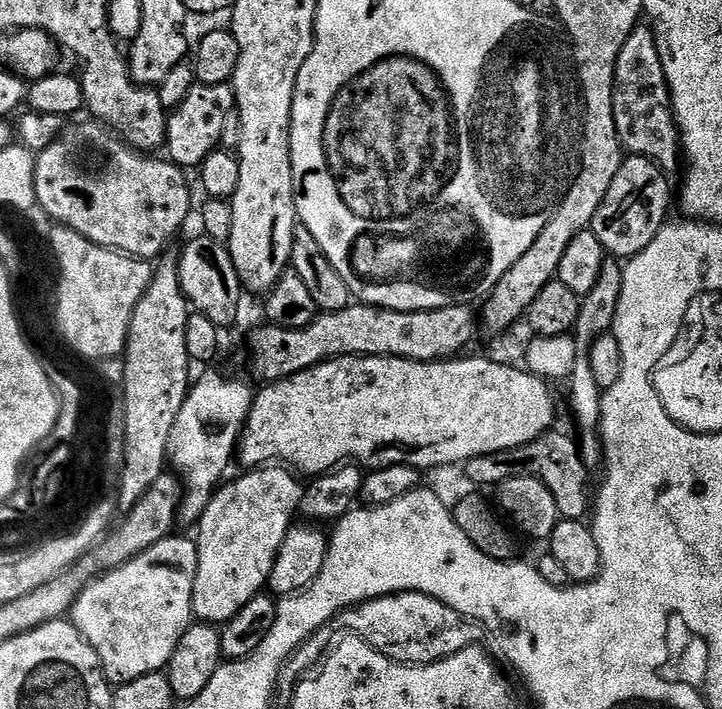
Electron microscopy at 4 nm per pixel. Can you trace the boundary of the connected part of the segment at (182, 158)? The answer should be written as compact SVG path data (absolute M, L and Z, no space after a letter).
M196 82L185 101L169 115L166 153L177 168L185 170L199 169L210 153L221 147L224 127L228 124L228 115L233 115L236 106L236 94L231 83L206 85Z

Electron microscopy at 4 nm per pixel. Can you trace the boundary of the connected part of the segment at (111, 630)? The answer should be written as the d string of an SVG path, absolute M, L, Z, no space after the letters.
M173 534L121 568L96 577L76 599L70 619L98 654L113 685L164 672L182 634L194 623L192 599L198 570L195 539Z

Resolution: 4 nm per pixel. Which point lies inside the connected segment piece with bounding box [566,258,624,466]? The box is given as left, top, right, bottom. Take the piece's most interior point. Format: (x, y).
(597, 315)

